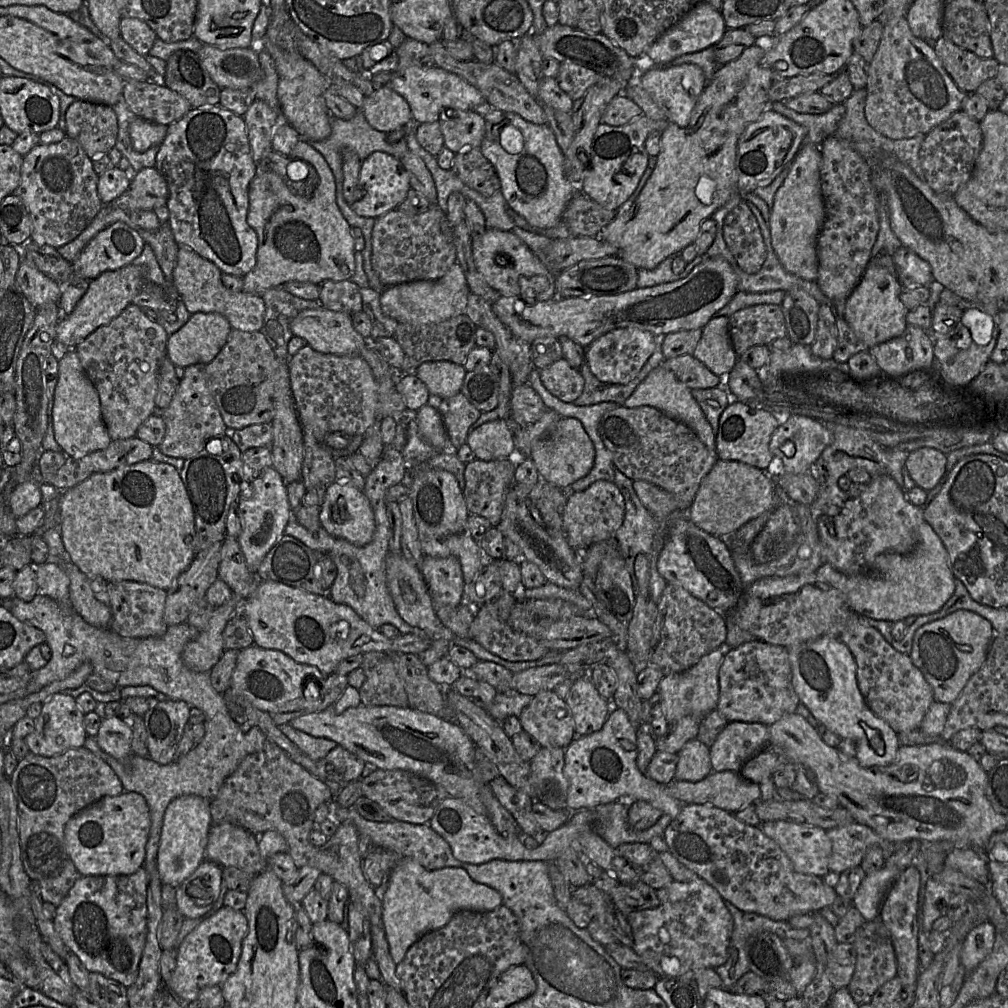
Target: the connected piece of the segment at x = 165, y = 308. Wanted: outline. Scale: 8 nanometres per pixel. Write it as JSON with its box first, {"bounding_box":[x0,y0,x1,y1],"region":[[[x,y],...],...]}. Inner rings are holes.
{"bounding_box":[130,243,191,336],"region":[[[145,243],[142,253],[130,264],[141,265],[146,269],[145,287],[133,298],[131,304],[155,311],[158,314],[155,322],[160,324],[169,336],[172,335],[188,322],[191,314],[179,299],[173,284],[165,279],[151,246]],[[163,312],[175,313],[177,321],[164,321],[161,318]]]}

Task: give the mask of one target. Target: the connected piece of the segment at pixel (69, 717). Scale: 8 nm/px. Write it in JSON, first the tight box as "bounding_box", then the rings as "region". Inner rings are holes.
{"bounding_box":[24,692,87,757],"region":[[[58,692],[42,704],[42,709],[34,719],[35,729],[24,739],[31,753],[53,757],[60,755],[72,748],[84,746],[87,733],[84,728],[84,714],[79,709],[75,698]]]}

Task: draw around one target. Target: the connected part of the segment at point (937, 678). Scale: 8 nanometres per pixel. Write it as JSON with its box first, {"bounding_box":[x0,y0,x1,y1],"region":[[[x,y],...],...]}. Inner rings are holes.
{"bounding_box":[909,609,994,704],"region":[[[964,609],[926,623],[915,632],[909,656],[932,688],[935,701],[949,704],[955,701],[970,677],[984,664],[994,634],[987,619]]]}

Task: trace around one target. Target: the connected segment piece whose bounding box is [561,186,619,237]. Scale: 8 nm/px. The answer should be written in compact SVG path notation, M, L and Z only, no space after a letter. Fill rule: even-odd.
M578 189L570 199L562 214L572 236L599 236L600 231L611 223L619 210L611 210L592 200L582 189Z

